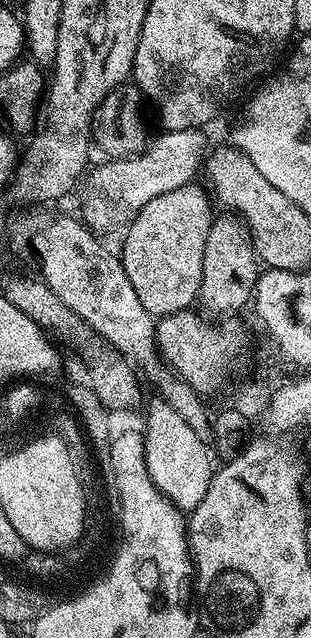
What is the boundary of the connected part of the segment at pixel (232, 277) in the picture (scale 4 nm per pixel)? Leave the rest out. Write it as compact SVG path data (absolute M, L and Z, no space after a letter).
M232 213L219 214L209 229L207 244L204 245L204 264L201 269L201 288L198 303L210 317L224 317L226 313L242 308L253 298L260 274L260 261L251 241L250 230L239 216Z

